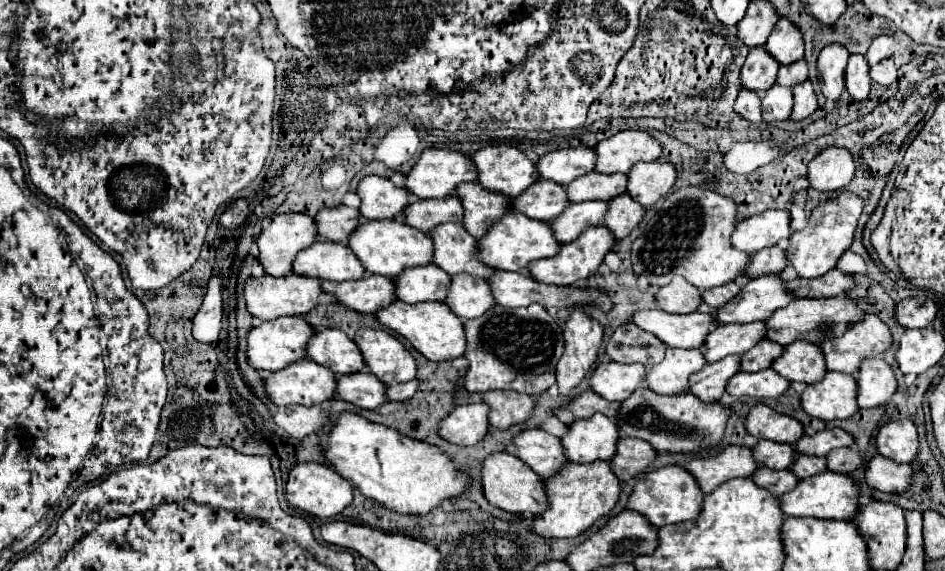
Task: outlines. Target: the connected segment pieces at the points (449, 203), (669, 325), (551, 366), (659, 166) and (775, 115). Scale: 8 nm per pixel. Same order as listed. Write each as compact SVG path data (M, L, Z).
M449 195L443 199L415 199L403 213L405 223L423 233L429 233L433 231L433 227L439 227L449 221L461 223L463 215L465 209L457 195Z
M647 309L637 311L631 321L637 323L637 327L657 335L669 347L681 349L701 349L705 345L705 337L717 327L713 311L671 315L659 309Z
M495 305L485 315L477 319L465 321L465 335L467 335L467 351L465 357L471 361L471 367L465 375L463 387L471 393L487 393L487 391L517 391L527 395L541 395L555 383L555 365L563 355L565 339L563 329L551 319L551 315L541 305L529 305L529 307L503 307Z
M653 161L633 165L633 171L629 171L627 175L629 175L627 193L643 207L651 207L659 199L669 195L679 173L675 165L667 161Z
M775 83L763 95L763 121L771 123L771 121L787 119L791 115L791 107L793 107L791 89Z

